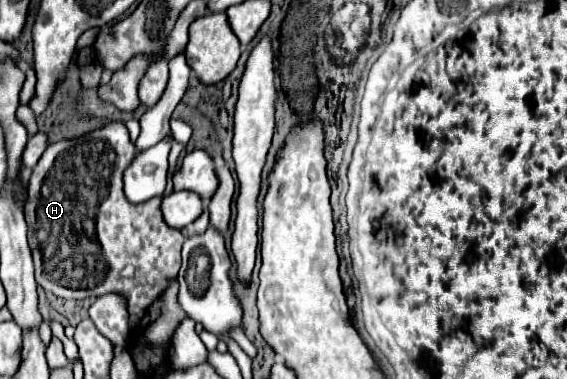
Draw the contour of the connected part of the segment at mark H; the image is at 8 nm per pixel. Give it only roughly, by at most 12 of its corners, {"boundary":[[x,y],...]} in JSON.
{"boundary":[[122,122],[46,148],[24,206],[36,282],[126,292],[180,268],[160,198],[130,204]]}

